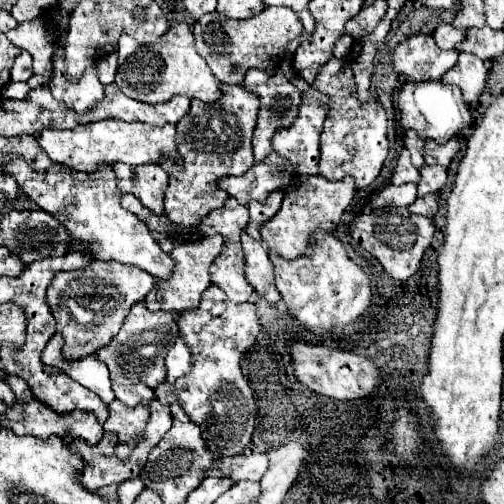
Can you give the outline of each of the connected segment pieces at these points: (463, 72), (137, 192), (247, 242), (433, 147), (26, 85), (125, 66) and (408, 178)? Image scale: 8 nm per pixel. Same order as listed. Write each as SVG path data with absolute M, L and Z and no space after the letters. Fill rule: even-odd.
M460 52L456 66L452 70L448 70L448 74L442 78L442 82L456 84L462 90L464 100L468 104L472 104L480 98L480 94L486 86L486 80L488 80L488 72L490 70L484 60L480 60L474 54Z
M112 164L118 188L122 194L134 194L142 206L154 214L164 212L164 192L168 188L168 174L158 164L128 166Z
M246 230L242 232L242 246L246 258L246 280L270 302L278 302L280 294L274 286L274 264L270 260L268 246L262 240L254 240Z
M450 138L444 144L438 144L434 140L426 140L426 148L424 148L424 162L426 164L440 164L440 166L448 166L452 162L452 158L458 152L458 138Z
M32 76L32 80L28 80L28 82L9 82L2 89L1 94L3 98L22 100L28 95L28 90L32 90L40 84L46 84L46 82L50 82L50 76L46 76L46 78L44 76Z
M188 24L172 26L160 40L156 40L156 44L138 44L132 36L122 34L118 40L116 52L98 60L96 68L100 70L100 80L104 84L112 84L114 74L116 74L116 84L120 86L120 90L134 100L148 102L148 104L160 104L160 102L170 100L173 96L186 96L190 100L196 98L202 102L216 102L222 96L220 82L212 76L208 64L204 62L204 58L200 58L200 54L194 48L194 36ZM156 52L159 52L162 61L158 62L161 63L158 66L161 65L162 68L152 68L151 63L157 65L157 62L152 62L152 56L156 56Z
M402 150L400 158L398 158L398 162L396 162L394 174L392 174L392 184L400 186L400 184L406 184L406 182L418 184L418 182L420 182L420 170L412 166L412 162L410 162L410 152L408 152L408 150Z

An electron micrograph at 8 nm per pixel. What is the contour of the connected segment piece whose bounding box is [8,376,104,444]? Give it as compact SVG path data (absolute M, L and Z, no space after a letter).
M8 376L8 384L12 386L14 394L16 396L22 396L26 400L26 410L24 410L24 420L22 422L16 422L12 424L12 432L16 436L36 436L36 438L48 438L52 434L60 436L60 438L70 438L70 440L76 440L76 438L84 438L88 444L98 444L98 440L102 438L104 430L100 426L100 422L96 420L96 416L92 416L92 412L84 412L84 410L72 410L72 412L66 412L66 414L58 414L54 412L52 408L48 408L46 404L42 404L40 400L36 400L36 396L32 394L30 386L26 384L24 378L20 376Z

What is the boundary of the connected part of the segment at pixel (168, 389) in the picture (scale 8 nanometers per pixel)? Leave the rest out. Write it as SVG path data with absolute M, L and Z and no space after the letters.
M162 382L160 386L156 386L154 394L156 394L156 400L160 400L162 404L176 402L176 396L172 396L172 384L168 384L168 382Z

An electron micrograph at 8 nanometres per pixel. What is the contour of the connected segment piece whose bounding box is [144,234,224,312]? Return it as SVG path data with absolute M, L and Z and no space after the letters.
M220 234L208 236L202 242L186 242L176 246L176 250L172 250L172 258L176 260L176 270L172 272L172 276L168 280L162 280L156 284L156 288L144 298L144 304L148 310L168 310L168 312L186 312L186 310L196 310L200 304L200 298L204 294L204 290L212 284L210 282L210 264L216 260L216 256L222 252L224 248L224 238Z

